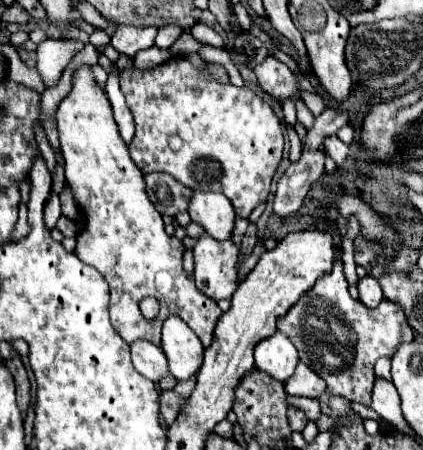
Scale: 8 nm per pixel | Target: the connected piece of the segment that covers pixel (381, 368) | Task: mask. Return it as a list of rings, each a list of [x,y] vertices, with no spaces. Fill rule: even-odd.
[[[388,357],[378,359],[374,365],[374,372],[376,377],[391,381],[391,359]]]

